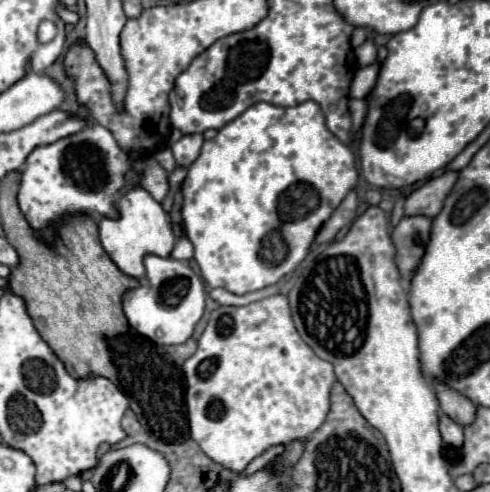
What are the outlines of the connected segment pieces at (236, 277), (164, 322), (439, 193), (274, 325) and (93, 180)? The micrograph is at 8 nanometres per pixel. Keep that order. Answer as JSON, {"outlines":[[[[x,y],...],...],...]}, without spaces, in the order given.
{"outlines":[[[[305,101],[295,107],[277,107],[271,103],[255,103],[247,111],[243,111],[235,121],[227,123],[223,129],[217,131],[217,135],[209,141],[203,143],[199,157],[189,165],[187,177],[183,179],[181,193],[183,193],[183,227],[187,239],[195,247],[195,261],[201,267],[201,277],[207,283],[207,287],[223,287],[229,293],[235,295],[245,295],[251,291],[259,291],[267,285],[277,283],[283,275],[291,273],[309,253],[309,245],[315,241],[317,231],[321,225],[331,217],[331,213],[337,209],[339,201],[357,185],[357,167],[355,167],[355,157],[349,151],[345,143],[341,143],[325,125],[325,117],[321,107],[315,101]]],[[[145,255],[143,263],[145,281],[123,295],[123,313],[129,325],[159,345],[185,343],[205,311],[205,287],[201,277],[193,273],[189,263],[171,257]]],[[[445,171],[443,175],[427,181],[419,189],[415,189],[407,199],[405,199],[405,215],[425,215],[425,217],[435,217],[439,209],[443,207],[443,201],[451,187],[457,181],[457,173]]],[[[273,295],[265,301],[257,301],[245,307],[217,307],[211,317],[209,323],[199,339],[199,347],[195,351],[195,355],[191,355],[185,365],[183,365],[183,373],[187,379],[187,417],[189,417],[189,431],[191,437],[199,443],[199,447],[203,449],[203,453],[213,459],[215,463],[219,463],[221,467],[241,473],[255,457],[259,457],[263,451],[267,451],[273,445],[287,445],[295,439],[307,439],[315,429],[319,429],[319,425],[323,425],[327,411],[329,411],[329,393],[331,393],[331,385],[335,383],[335,373],[333,373],[333,365],[329,361],[319,359],[313,349],[309,345],[305,345],[305,341],[299,337],[293,321],[291,321],[291,311],[287,305],[287,297],[285,295]]],[[[99,123],[87,125],[75,135],[37,147],[27,157],[17,195],[19,207],[35,233],[45,241],[53,241],[53,225],[71,213],[99,213],[115,219],[115,195],[125,185],[127,169],[129,157],[119,149],[111,131]]]]}

